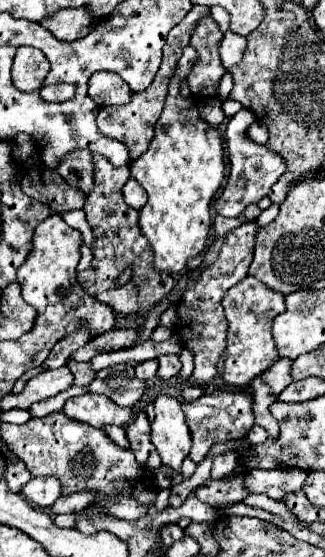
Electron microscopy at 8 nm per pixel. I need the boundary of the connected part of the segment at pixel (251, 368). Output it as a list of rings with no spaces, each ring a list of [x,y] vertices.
[[[247,275],[243,281],[233,285],[225,293],[223,309],[229,321],[229,333],[227,333],[227,347],[217,363],[217,373],[229,385],[245,387],[277,361],[271,325],[273,319],[285,311],[285,297],[279,291],[271,291],[265,283],[259,283],[259,279]]]

